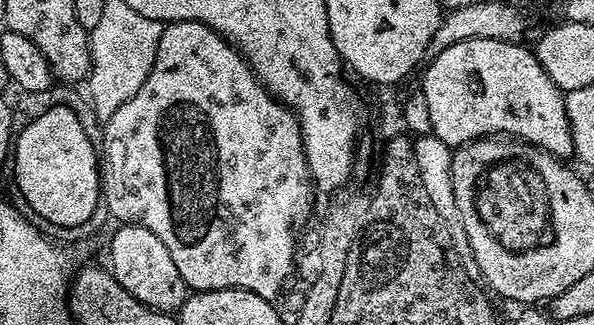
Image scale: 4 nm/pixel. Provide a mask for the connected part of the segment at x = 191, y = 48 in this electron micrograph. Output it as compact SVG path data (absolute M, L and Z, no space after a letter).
M173 21L164 25L162 39L158 39L158 55L154 55L154 67L146 75L146 83L138 87L134 99L126 99L112 117L107 118L102 145L102 205L108 208L120 223L141 225L162 241L170 253L178 272L192 291L209 289L245 289L259 297L276 299L284 280L293 276L298 241L292 238L292 225L304 221L312 213L312 188L314 182L308 175L304 154L304 140L296 114L281 105L252 74L252 68L233 45L219 33L197 21Z

